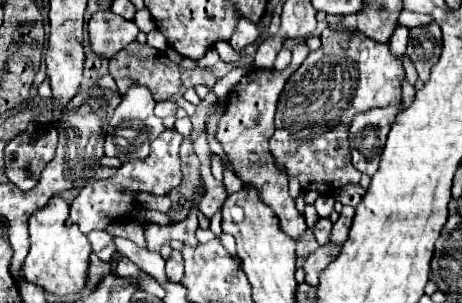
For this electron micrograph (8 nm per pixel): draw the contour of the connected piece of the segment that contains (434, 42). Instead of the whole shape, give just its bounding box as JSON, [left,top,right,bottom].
[407,23,441,81]

